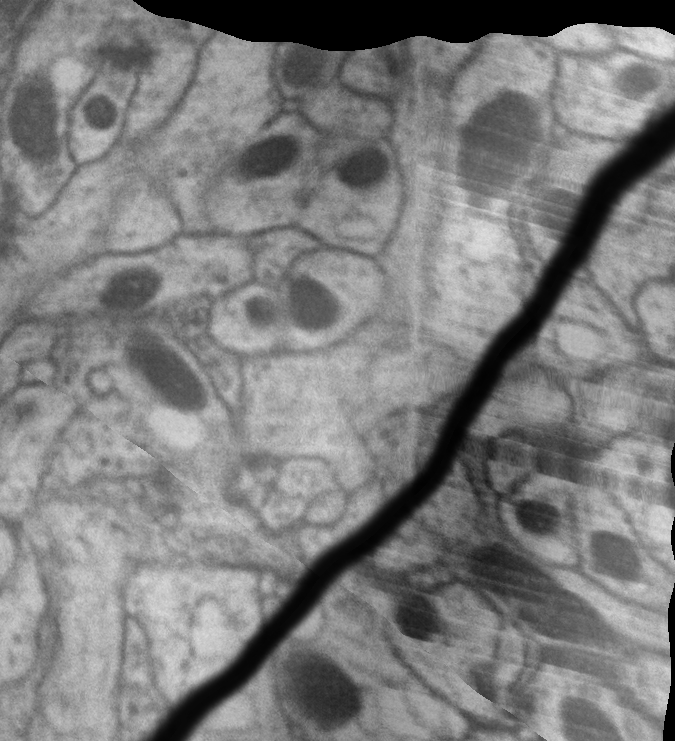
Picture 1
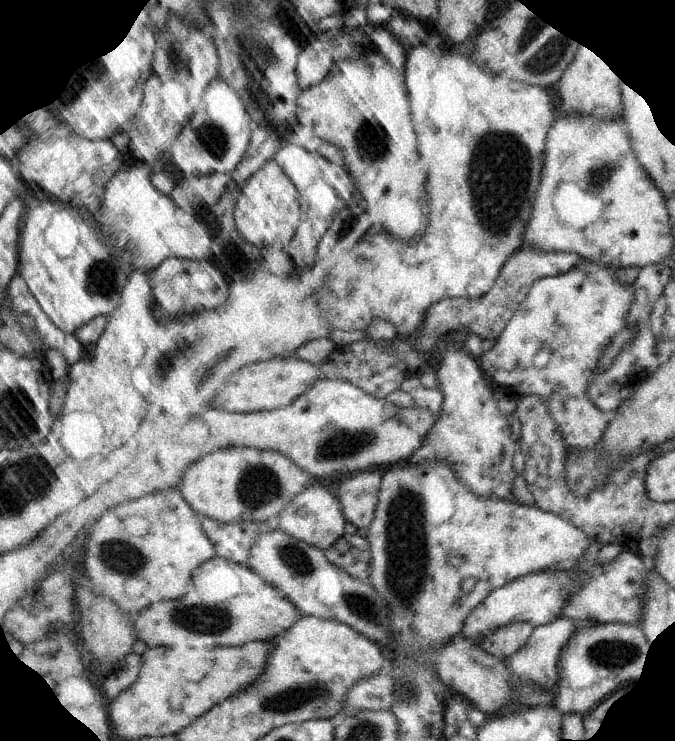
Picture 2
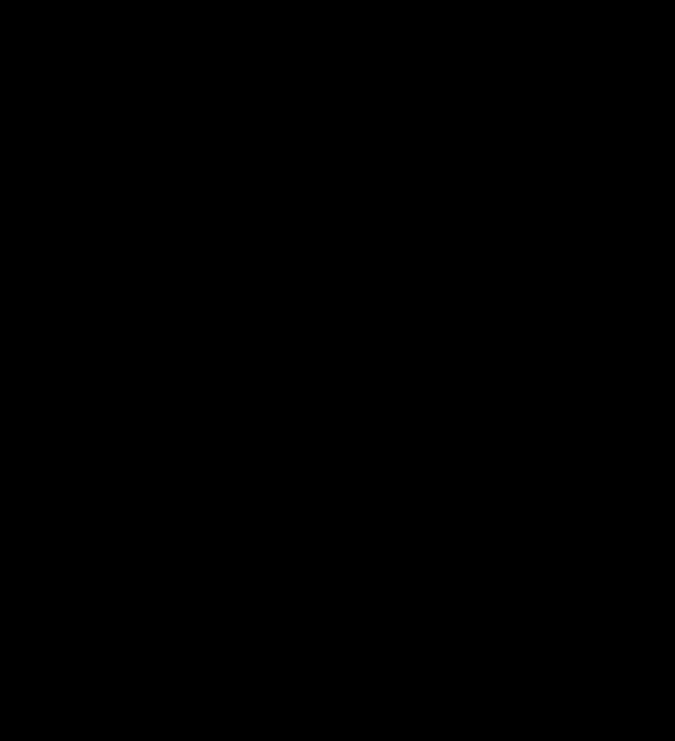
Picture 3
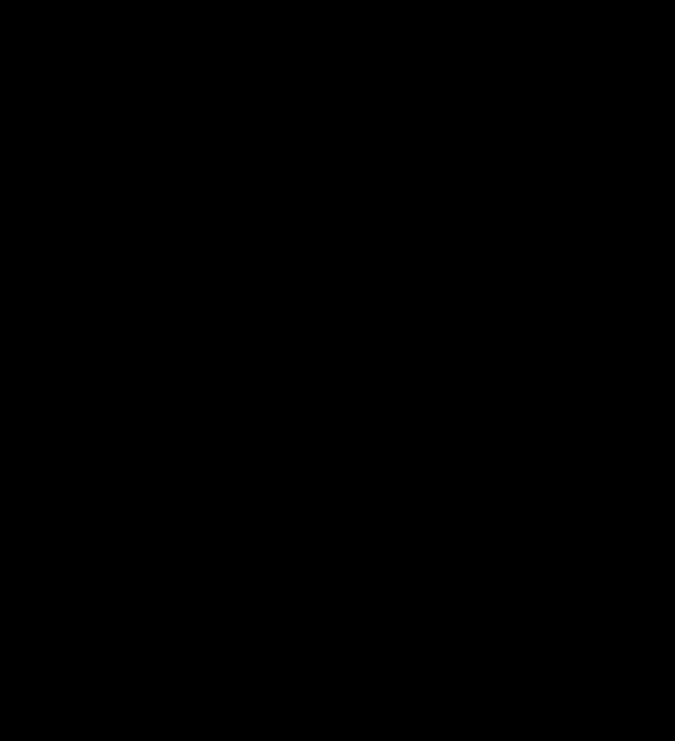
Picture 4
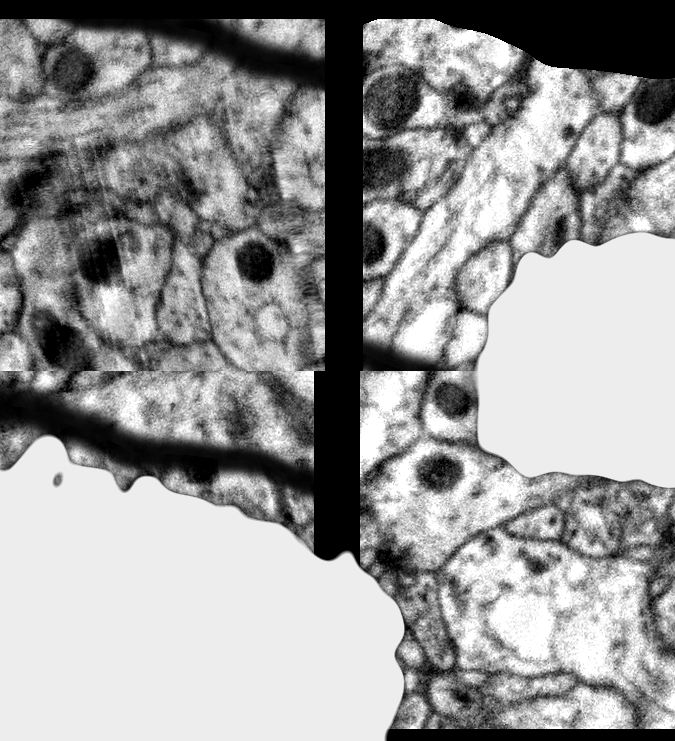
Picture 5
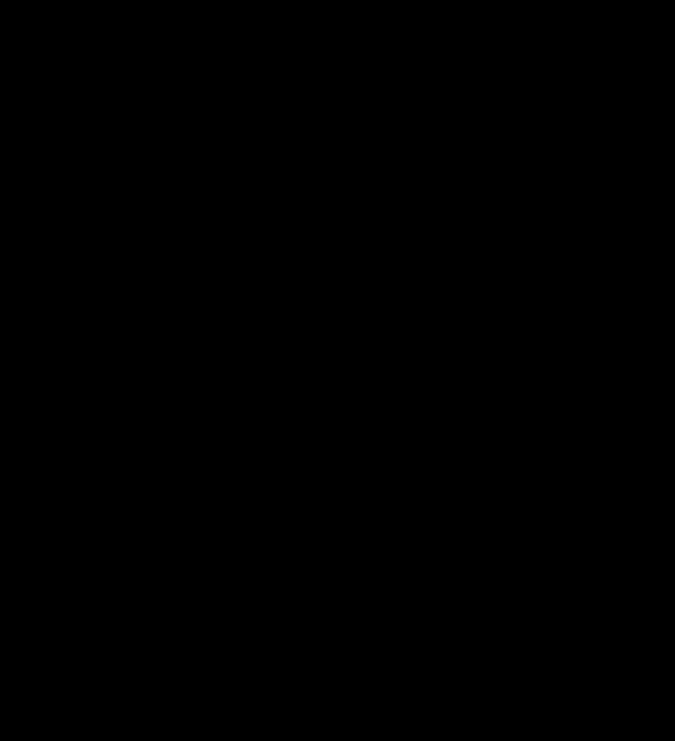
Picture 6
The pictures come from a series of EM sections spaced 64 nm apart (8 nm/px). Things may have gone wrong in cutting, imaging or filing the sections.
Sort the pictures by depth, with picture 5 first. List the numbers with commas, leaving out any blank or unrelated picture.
5, 1, 2

